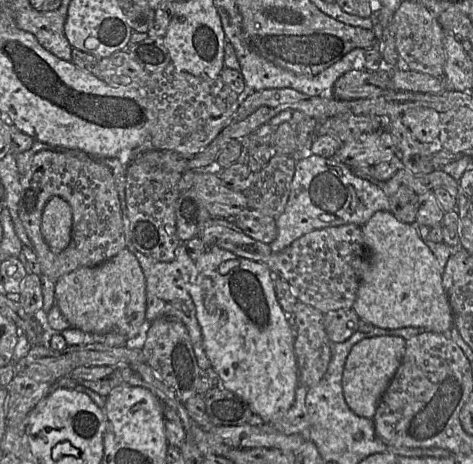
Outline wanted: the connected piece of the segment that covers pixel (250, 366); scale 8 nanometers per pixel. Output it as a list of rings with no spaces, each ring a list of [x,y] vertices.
[[[209,247],[208,250],[195,262],[193,282],[190,284],[190,295],[196,307],[196,317],[201,327],[203,346],[211,366],[220,376],[220,385],[240,396],[250,407],[252,412],[261,418],[264,423],[271,423],[281,418],[293,405],[296,388],[299,385],[297,362],[294,352],[295,336],[288,323],[288,315],[282,309],[275,291],[275,277],[265,263],[239,257],[220,247]]]

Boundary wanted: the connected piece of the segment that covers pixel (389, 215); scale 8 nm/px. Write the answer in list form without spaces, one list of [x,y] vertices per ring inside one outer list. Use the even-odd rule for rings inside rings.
[[[378,211],[362,226],[362,235],[368,254],[352,306],[359,318],[385,329],[417,327],[447,334],[454,327],[454,319],[443,286],[443,277],[438,270],[436,257],[419,236],[415,226],[399,221],[391,211]]]

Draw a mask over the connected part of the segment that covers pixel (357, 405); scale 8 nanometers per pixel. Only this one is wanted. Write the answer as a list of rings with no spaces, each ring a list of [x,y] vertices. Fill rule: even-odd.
[[[381,335],[357,342],[347,356],[343,376],[343,395],[348,407],[358,416],[373,419],[379,401],[398,369],[406,340],[400,336]]]

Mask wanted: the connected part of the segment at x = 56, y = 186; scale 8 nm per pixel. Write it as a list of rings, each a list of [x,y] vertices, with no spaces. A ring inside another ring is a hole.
[[[41,150],[37,152],[26,174],[21,176],[21,195],[19,216],[31,241],[34,252],[40,263],[41,272],[53,282],[69,272],[82,267],[93,267],[114,257],[119,251],[127,248],[123,227],[119,195],[112,170],[101,160],[80,159],[65,152]],[[58,196],[66,200],[72,209],[72,236],[69,245],[61,252],[53,252],[46,244],[41,233],[41,219],[47,201]]]

